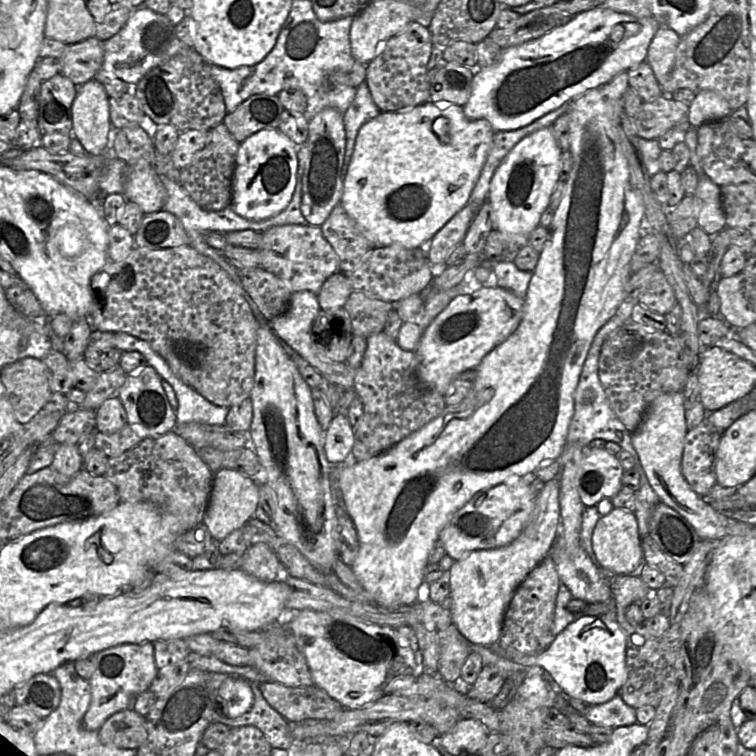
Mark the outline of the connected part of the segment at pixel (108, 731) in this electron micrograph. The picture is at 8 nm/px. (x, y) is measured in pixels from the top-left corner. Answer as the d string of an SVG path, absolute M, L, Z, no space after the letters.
M125 710L107 719L97 731L98 741L107 748L136 751L147 739L145 717Z

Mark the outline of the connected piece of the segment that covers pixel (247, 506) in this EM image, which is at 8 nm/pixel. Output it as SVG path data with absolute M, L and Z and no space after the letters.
M220 469L212 479L211 491L202 523L219 543L233 531L242 528L254 516L259 500L258 480L236 471Z

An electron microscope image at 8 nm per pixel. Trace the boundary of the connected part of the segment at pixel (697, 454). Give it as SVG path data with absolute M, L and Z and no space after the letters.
M708 418L687 431L681 461L682 474L700 497L708 497L717 484L716 452L723 432Z

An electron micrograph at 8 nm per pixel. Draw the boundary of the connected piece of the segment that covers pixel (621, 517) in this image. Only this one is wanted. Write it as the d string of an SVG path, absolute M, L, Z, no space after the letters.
M615 508L600 517L592 535L593 551L599 565L618 575L631 575L644 562L642 540L634 513Z

